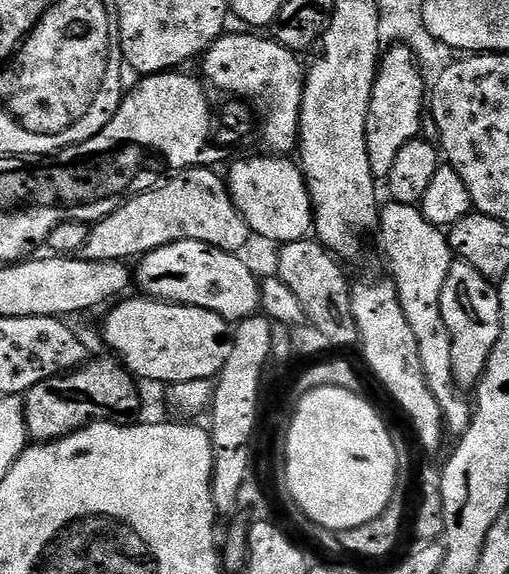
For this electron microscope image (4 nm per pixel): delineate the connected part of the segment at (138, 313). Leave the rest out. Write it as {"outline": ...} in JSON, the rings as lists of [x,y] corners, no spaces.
{"outline":[[[126,298],[121,301],[126,303],[118,302],[105,319],[105,343],[130,375],[141,381],[150,379],[153,383],[168,385],[179,381],[213,379],[223,365],[227,365],[233,344],[230,320],[207,309],[187,307],[184,303],[140,298]]]}

